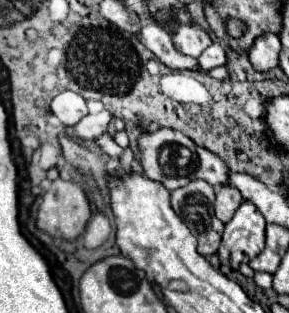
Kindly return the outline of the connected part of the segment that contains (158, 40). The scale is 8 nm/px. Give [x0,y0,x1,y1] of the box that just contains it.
[139,24,201,72]

